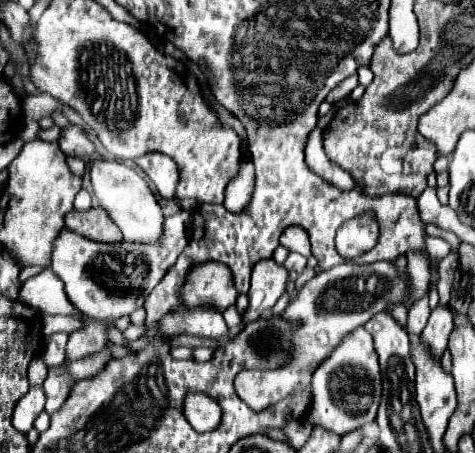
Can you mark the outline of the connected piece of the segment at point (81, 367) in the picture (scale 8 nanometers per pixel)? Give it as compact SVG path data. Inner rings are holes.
M103 347L99 353L87 355L87 357L77 359L77 361L71 361L69 363L69 375L77 377L77 379L89 379L89 377L97 375L97 371L105 369L105 363L109 363L111 357L113 357L111 349Z

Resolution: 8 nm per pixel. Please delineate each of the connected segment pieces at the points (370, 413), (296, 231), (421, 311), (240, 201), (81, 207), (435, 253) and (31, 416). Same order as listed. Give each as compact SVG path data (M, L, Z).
M363 327L345 335L335 351L315 369L311 387L313 407L309 411L309 421L313 425L319 425L325 431L333 431L337 435L345 435L363 427L365 423L375 421L381 399L381 373L371 335Z
M287 227L281 235L281 245L287 247L289 251L301 253L305 257L311 255L311 243L309 243L309 235L303 227Z
M421 299L417 303L413 303L413 307L409 307L409 319L407 319L407 333L409 335L419 335L427 323L431 315L431 307L429 307L429 299Z
M247 159L245 163L241 163L241 171L233 179L233 183L227 185L225 201L223 201L227 211L243 213L253 195L253 189L255 189L255 169L253 169L253 163Z
M81 189L81 191L79 191L79 193L75 197L73 209L78 211L86 211L91 207L92 207L91 195L88 193L87 190Z
M426 235L425 236L426 248L430 256L432 257L432 272L437 272L438 261L450 252L450 245L443 240L443 243L440 238L435 238Z
M33 385L27 391L27 395L17 401L17 407L13 411L13 425L19 431L27 433L29 429L33 429L33 423L39 417L39 413L43 411L43 407L45 407L43 385Z

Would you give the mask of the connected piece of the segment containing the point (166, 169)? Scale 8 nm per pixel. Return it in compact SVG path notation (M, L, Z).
M149 153L149 155L141 155L141 159L137 159L135 163L155 183L159 195L175 197L175 185L179 181L179 173L177 173L177 165L173 163L173 159L169 159L169 155Z

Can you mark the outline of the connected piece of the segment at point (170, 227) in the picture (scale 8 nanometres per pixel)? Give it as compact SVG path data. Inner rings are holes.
M179 211L173 217L165 219L165 241L161 245L139 245L139 243L97 243L89 241L75 231L67 229L61 231L61 235L53 241L53 251L51 251L51 269L53 273L65 283L65 293L69 301L83 311L87 317L97 317L97 319L117 319L123 315L131 315L135 309L139 309L145 303L145 297L151 293L151 289L161 281L165 271L177 261L179 253L189 245L189 221L191 221L193 211Z

